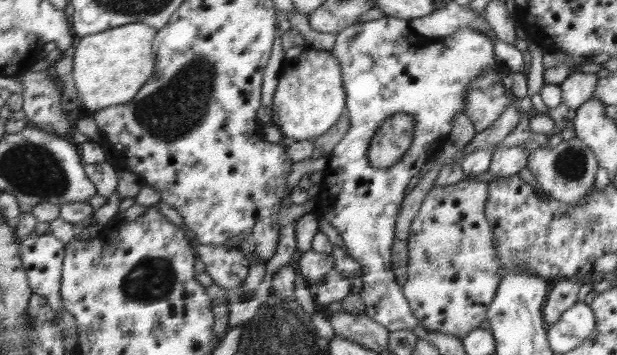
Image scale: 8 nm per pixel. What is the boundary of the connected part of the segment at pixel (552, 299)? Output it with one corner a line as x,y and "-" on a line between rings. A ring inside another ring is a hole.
572,279
552,283
542,308
542,315
544,315
548,325
558,321
564,311
578,302
577,295
580,286
581,283

